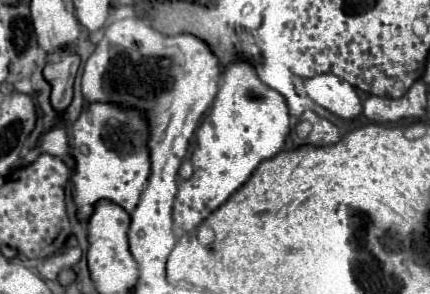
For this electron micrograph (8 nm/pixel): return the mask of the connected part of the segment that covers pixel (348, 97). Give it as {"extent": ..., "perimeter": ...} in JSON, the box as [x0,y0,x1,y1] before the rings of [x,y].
{"extent":[305,73,363,119],"perimeter":[[[323,73],[313,79],[307,79],[305,87],[309,97],[317,105],[325,107],[341,119],[355,119],[363,111],[363,103],[355,87],[333,73]]]}

